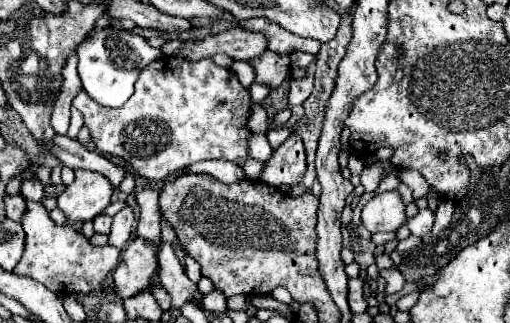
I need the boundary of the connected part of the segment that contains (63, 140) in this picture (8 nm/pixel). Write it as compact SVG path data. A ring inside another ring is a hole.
M56 134L54 142L44 146L44 150L52 150L56 154L56 158L60 158L64 162L64 166L68 166L68 168L74 168L74 170L86 168L86 170L104 174L112 182L114 188L118 188L126 176L126 170L122 166L116 166L114 162L104 158L100 152L92 152L68 136Z

